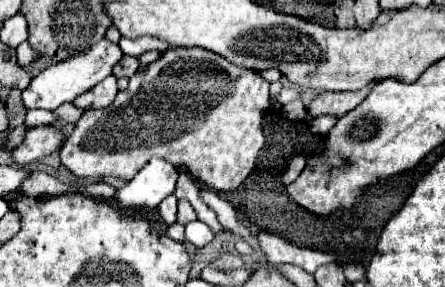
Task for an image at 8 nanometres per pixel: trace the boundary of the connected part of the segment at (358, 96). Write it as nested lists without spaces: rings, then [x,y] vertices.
[[[376,82],[368,84],[366,88],[362,88],[358,92],[322,92],[306,106],[306,110],[312,116],[330,114],[330,116],[340,118],[340,116],[348,114],[350,110],[354,110],[368,96],[368,90],[372,90],[374,86],[376,86]]]

